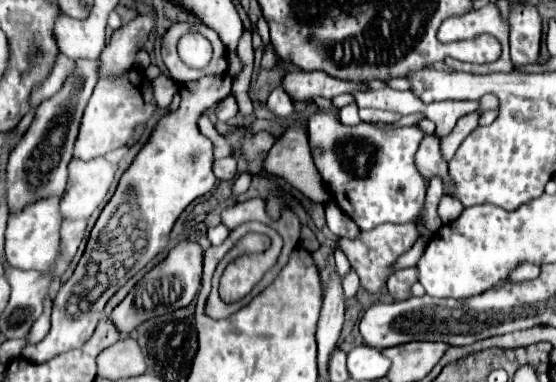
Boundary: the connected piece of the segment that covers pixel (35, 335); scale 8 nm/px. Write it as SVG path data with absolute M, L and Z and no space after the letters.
M46 296L46 300L44 300L44 312L42 312L42 316L32 324L32 330L30 330L30 334L28 334L26 346L38 344L38 342L48 334L48 330L50 330L50 308L52 308L52 300L50 300L50 296Z

